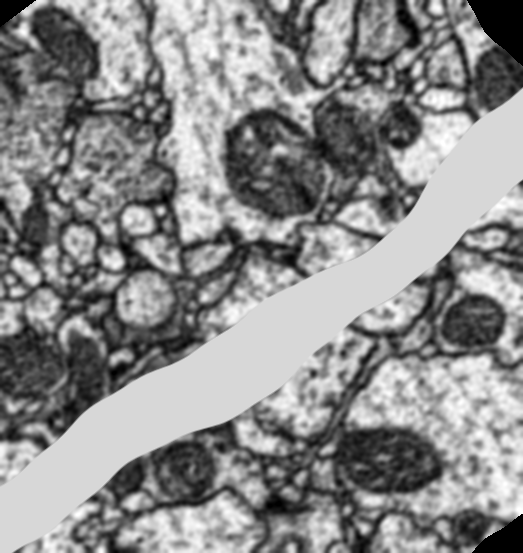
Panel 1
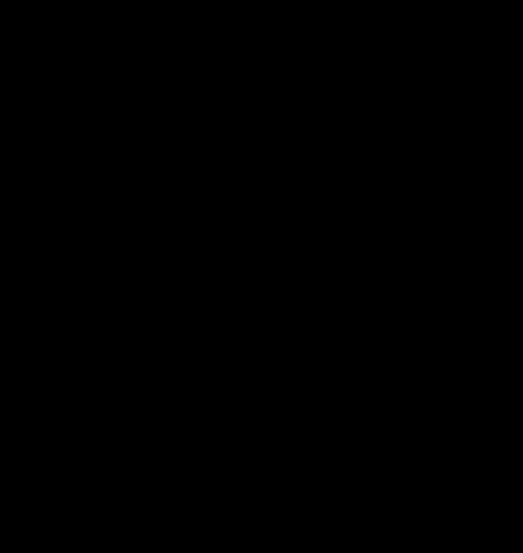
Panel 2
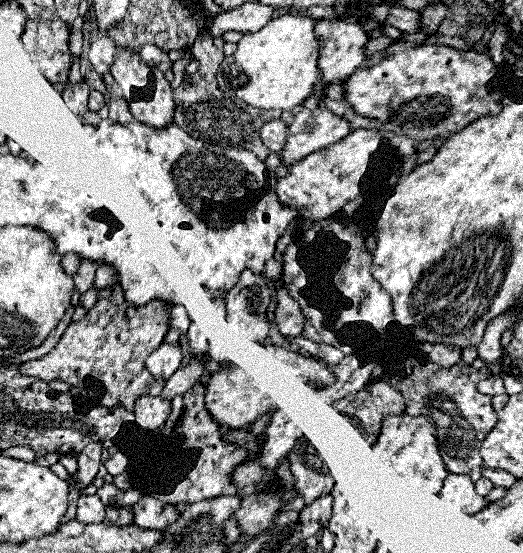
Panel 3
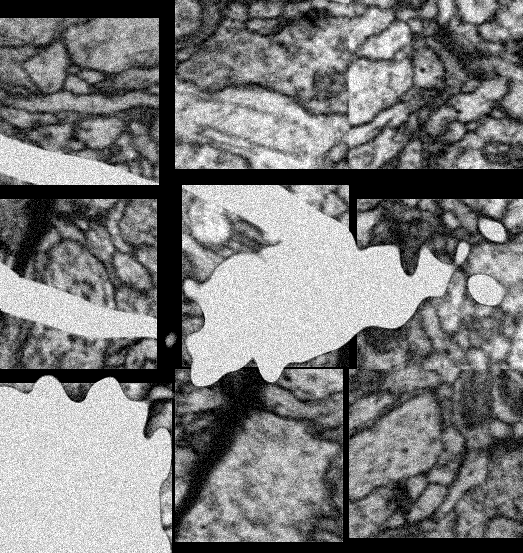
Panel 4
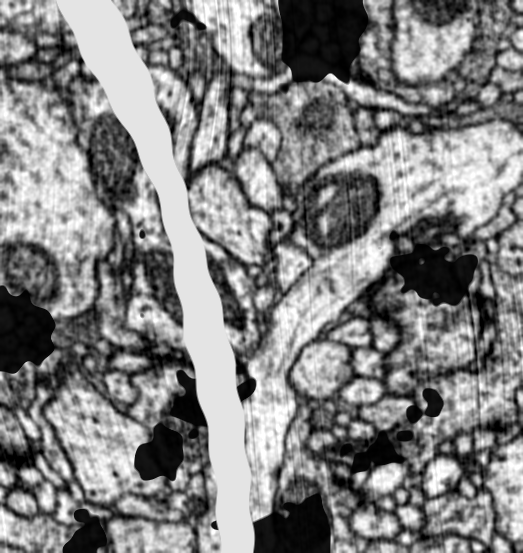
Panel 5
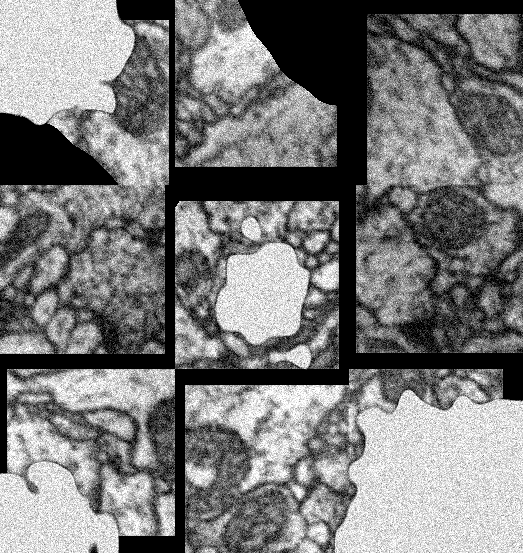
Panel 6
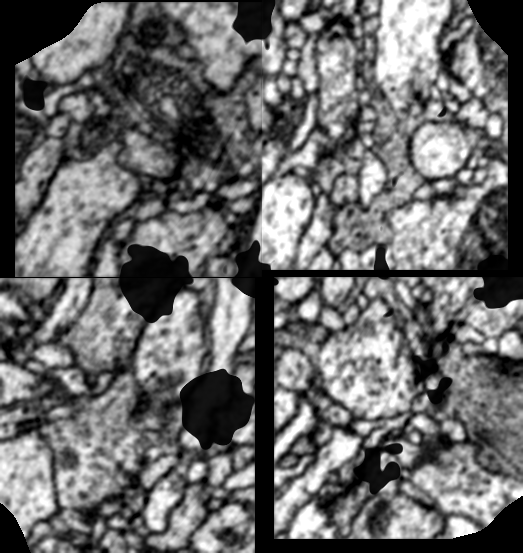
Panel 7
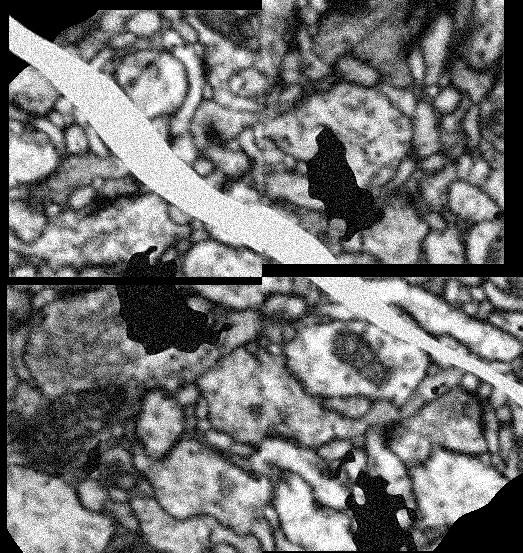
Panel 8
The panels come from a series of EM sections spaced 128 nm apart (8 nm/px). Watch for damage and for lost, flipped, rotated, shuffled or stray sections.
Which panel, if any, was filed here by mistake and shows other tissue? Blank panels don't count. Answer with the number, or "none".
none

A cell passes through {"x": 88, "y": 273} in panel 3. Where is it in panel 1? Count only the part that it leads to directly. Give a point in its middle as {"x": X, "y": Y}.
{"x": 151, "y": 99}

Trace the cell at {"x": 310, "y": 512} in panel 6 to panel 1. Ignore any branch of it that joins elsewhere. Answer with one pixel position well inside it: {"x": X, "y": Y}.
{"x": 382, "y": 33}

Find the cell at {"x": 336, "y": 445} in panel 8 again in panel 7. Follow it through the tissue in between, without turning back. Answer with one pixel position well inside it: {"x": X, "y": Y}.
{"x": 51, "y": 354}

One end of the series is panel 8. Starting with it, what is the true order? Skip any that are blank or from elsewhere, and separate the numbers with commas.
8, 7, 4, 5, 6, 1, 3

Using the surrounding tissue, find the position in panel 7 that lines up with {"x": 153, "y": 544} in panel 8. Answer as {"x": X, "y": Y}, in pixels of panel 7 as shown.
{"x": 32, "y": 154}

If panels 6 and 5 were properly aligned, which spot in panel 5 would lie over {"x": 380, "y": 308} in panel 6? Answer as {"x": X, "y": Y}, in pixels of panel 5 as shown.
{"x": 69, "y": 436}

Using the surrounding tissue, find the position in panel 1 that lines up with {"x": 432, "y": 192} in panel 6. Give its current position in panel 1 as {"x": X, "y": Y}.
{"x": 154, "y": 472}

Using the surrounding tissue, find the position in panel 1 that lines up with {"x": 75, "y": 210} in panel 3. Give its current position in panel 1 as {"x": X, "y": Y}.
{"x": 207, "y": 53}

